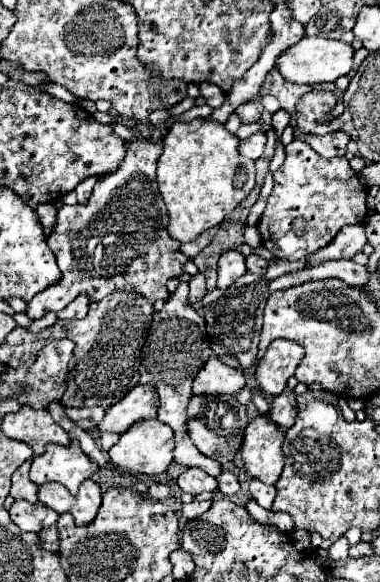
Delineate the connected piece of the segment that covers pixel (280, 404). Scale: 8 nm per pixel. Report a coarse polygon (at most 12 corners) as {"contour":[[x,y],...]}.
{"contour":[[286,387],[268,417],[284,431],[296,421],[296,395]]}

